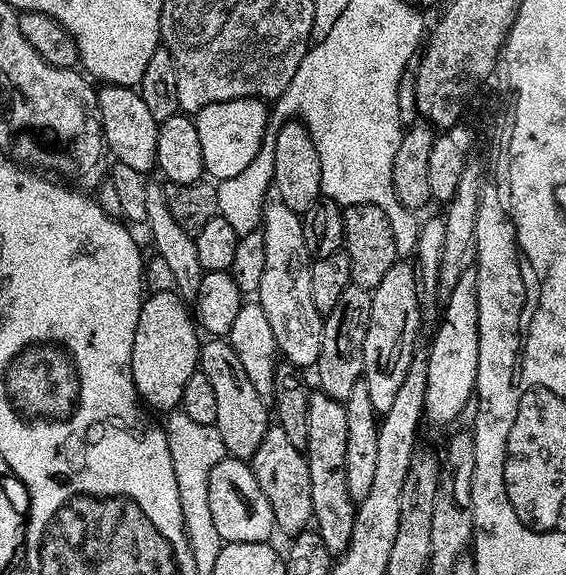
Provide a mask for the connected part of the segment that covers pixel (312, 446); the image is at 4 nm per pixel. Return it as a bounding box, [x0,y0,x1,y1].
[307,391,356,557]

